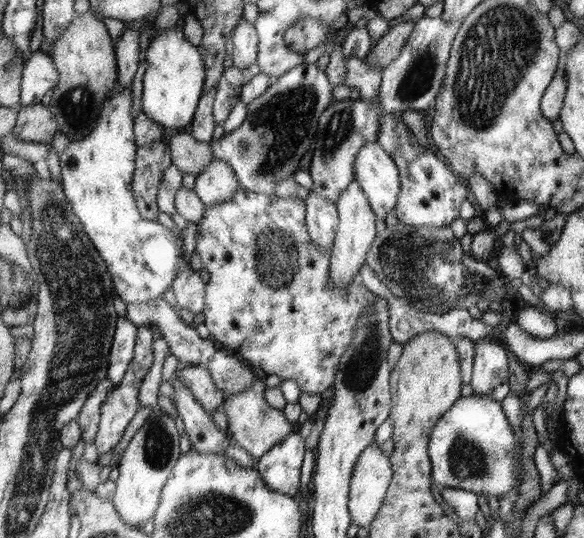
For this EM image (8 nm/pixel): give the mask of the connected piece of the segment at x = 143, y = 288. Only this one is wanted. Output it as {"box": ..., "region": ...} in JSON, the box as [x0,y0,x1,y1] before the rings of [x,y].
{"box":[58,86,181,304],"region":[[[120,86],[115,88],[108,98],[104,100],[102,106],[102,112],[99,116],[99,119],[93,124],[93,129],[87,137],[83,137],[81,141],[75,141],[70,143],[70,145],[64,150],[64,152],[58,153],[60,166],[61,166],[61,181],[66,193],[66,199],[70,201],[71,208],[74,209],[74,213],[79,217],[79,220],[82,220],[83,228],[87,233],[87,236],[90,237],[91,244],[94,244],[94,247],[98,249],[98,253],[103,257],[103,261],[107,264],[107,269],[110,270],[110,277],[113,280],[114,287],[118,289],[118,295],[125,304],[141,304],[143,302],[149,302],[150,300],[159,299],[162,297],[163,293],[169,289],[174,280],[178,276],[179,266],[181,259],[179,254],[181,254],[181,244],[175,233],[171,233],[169,229],[163,228],[161,223],[153,222],[153,220],[147,220],[141,215],[141,210],[138,208],[137,200],[133,200],[134,192],[129,190],[129,184],[131,184],[131,178],[133,176],[133,170],[136,170],[136,156],[135,152],[138,152],[135,142],[133,142],[133,117],[131,114],[131,99],[132,89],[131,86]]]}

